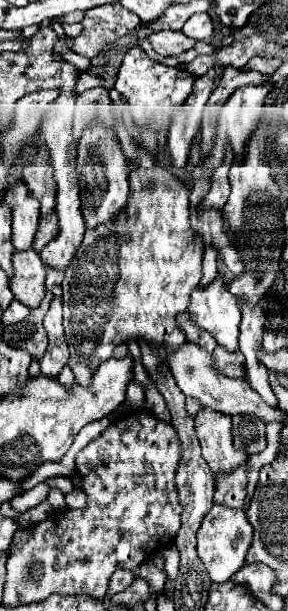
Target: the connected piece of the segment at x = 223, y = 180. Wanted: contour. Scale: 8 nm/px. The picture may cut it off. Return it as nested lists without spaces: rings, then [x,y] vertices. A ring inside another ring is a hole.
[[[230,148],[226,150],[226,158],[224,162],[214,170],[212,174],[212,188],[210,192],[206,194],[204,202],[200,204],[200,210],[210,210],[210,208],[216,208],[216,210],[222,210],[226,200],[228,200],[228,194],[230,194],[230,182],[228,182],[228,170],[230,166],[234,164],[234,152],[230,152]]]

